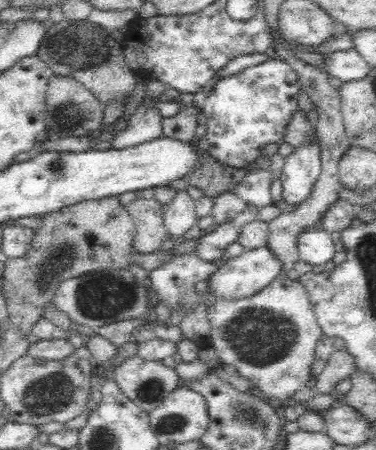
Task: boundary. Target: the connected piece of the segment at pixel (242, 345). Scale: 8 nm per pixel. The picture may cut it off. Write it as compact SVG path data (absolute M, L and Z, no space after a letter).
M277 276L263 290L248 298L237 301L215 300L216 302L207 307L207 319L210 324L209 342L220 358L221 368L233 366L243 378L252 381L257 393L275 404L283 403L312 382L310 370L314 352L323 334L314 316L306 288L297 279Z

